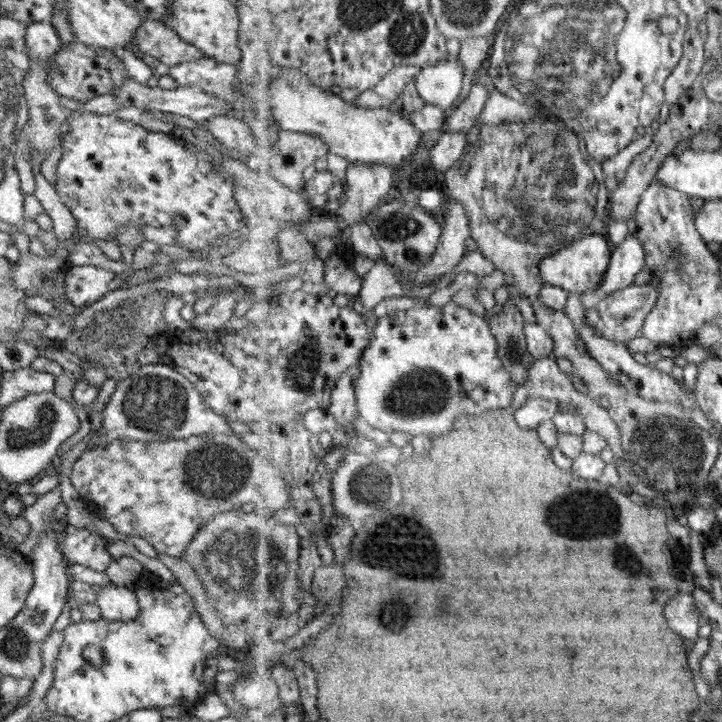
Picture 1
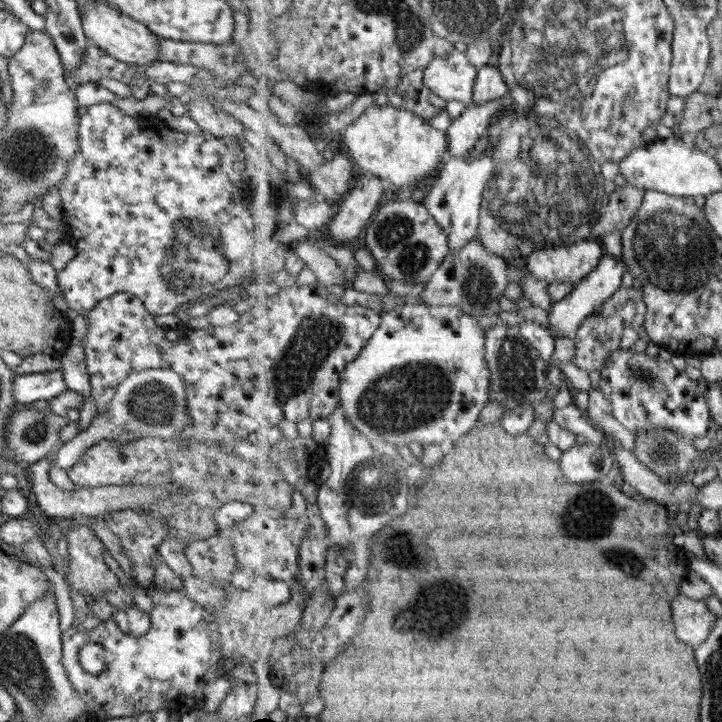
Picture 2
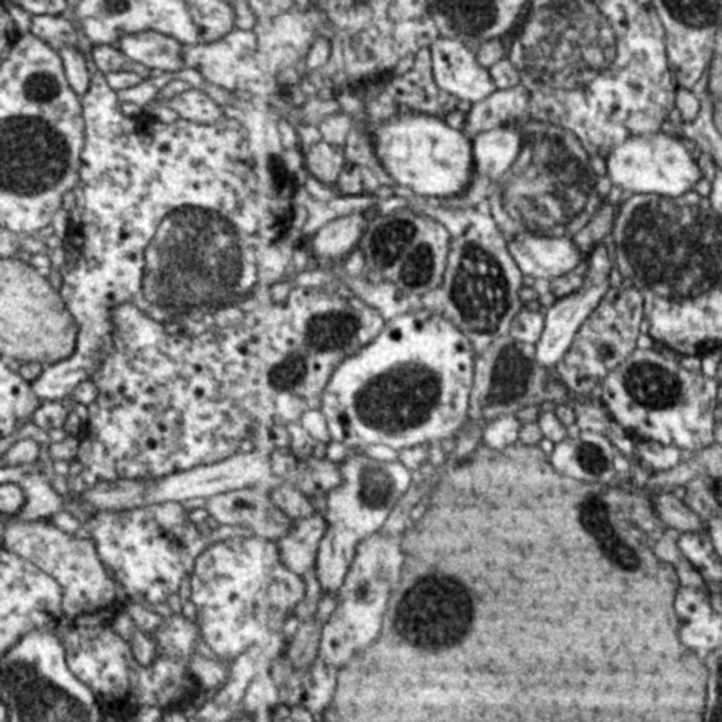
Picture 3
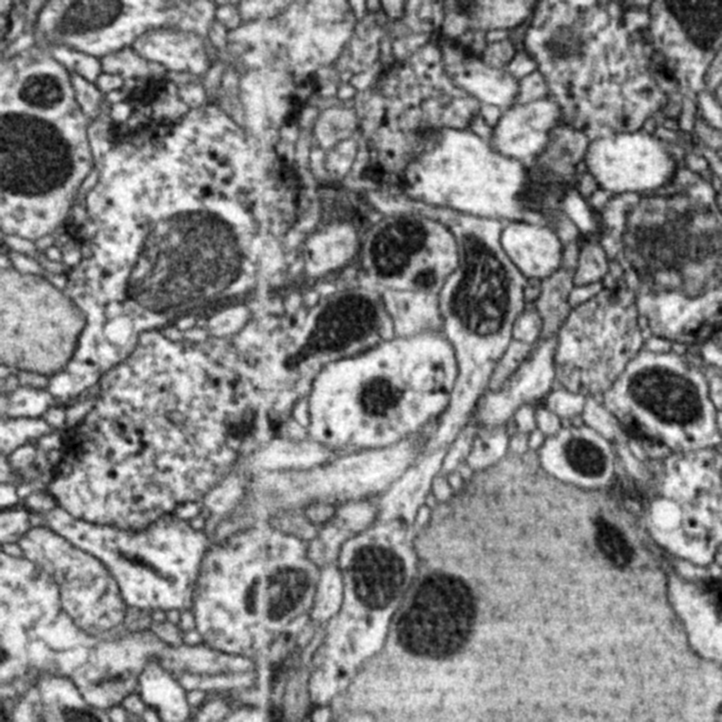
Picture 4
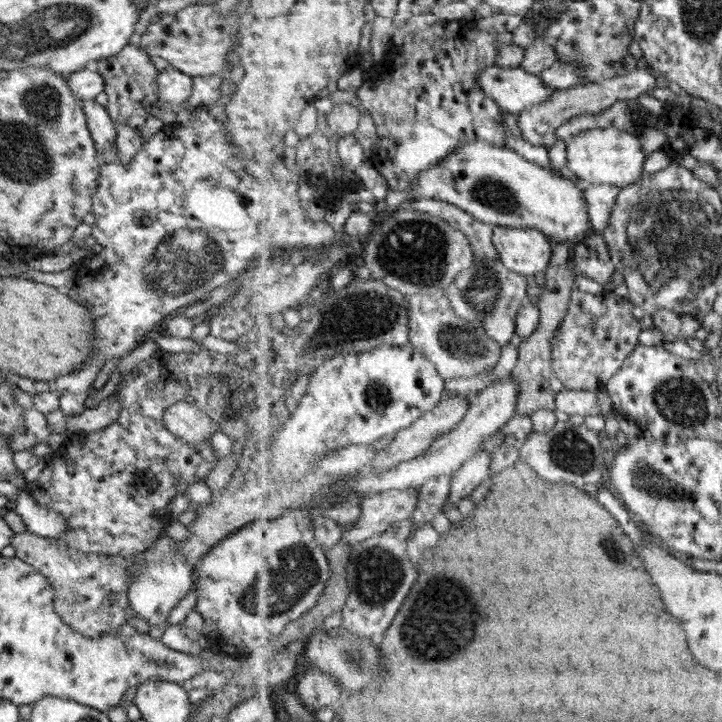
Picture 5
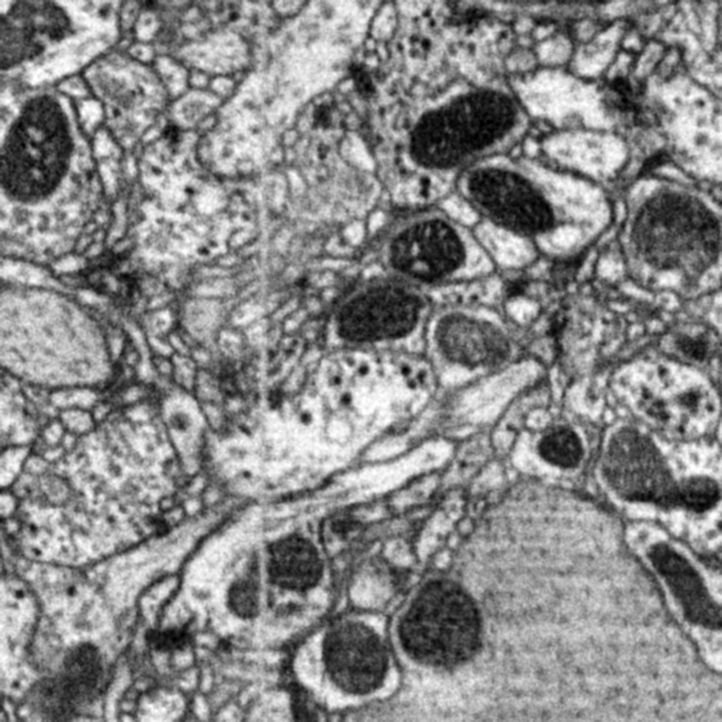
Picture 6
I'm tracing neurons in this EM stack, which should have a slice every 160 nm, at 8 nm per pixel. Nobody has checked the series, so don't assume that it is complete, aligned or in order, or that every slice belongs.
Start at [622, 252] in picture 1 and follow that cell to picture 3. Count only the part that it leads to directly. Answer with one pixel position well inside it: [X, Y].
[562, 322]

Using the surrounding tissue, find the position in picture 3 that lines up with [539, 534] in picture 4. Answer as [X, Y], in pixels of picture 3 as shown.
[539, 534]

